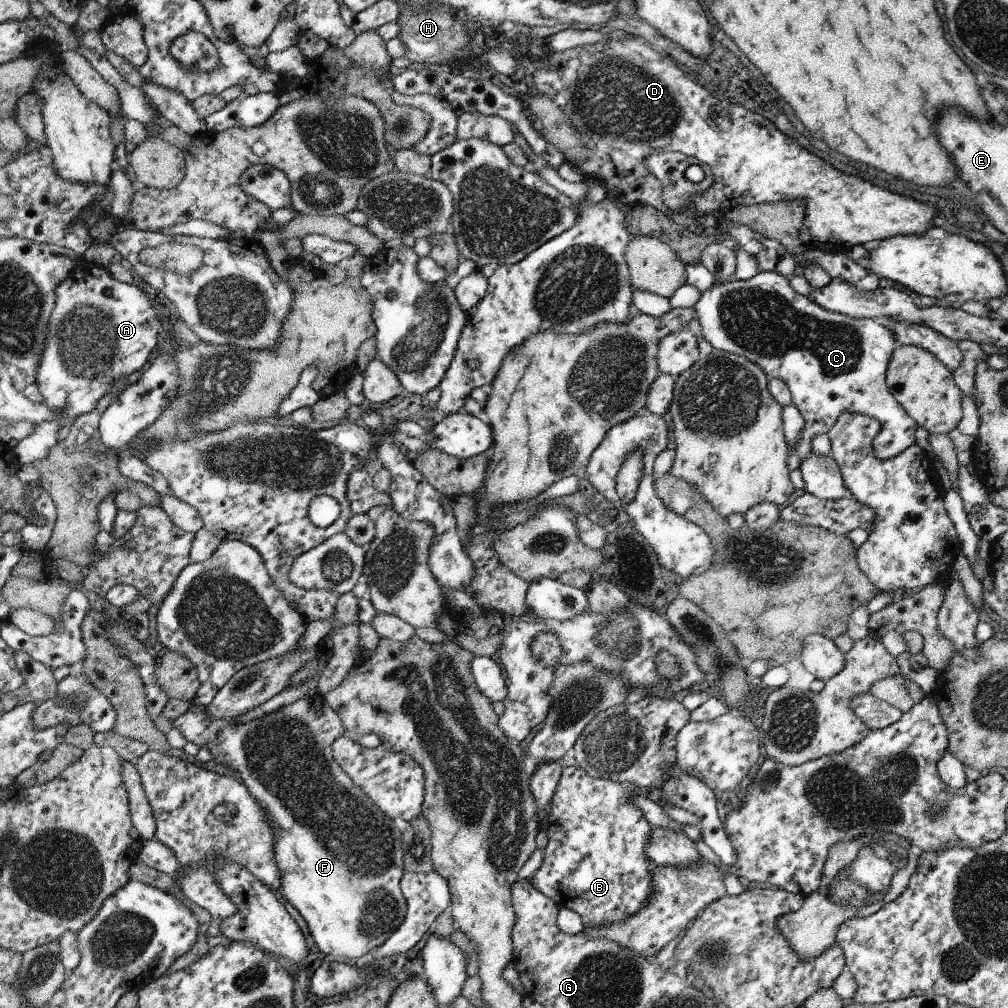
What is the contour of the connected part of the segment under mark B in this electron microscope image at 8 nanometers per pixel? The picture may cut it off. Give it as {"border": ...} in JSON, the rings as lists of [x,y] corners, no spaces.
{"border":[[[578,766],[563,769],[562,778],[559,780],[558,788],[555,792],[554,803],[552,803],[552,810],[547,818],[547,822],[550,822],[550,825],[547,826],[547,833],[550,838],[548,839],[547,847],[543,850],[543,862],[540,868],[534,872],[530,880],[534,888],[555,901],[560,909],[569,908],[577,912],[581,916],[585,928],[599,927],[604,923],[623,923],[624,919],[628,920],[632,915],[643,910],[644,906],[648,904],[648,898],[654,895],[655,886],[653,876],[655,864],[653,864],[646,855],[648,844],[650,844],[651,836],[654,832],[652,832],[652,824],[644,818],[639,806],[631,802],[631,798],[630,790],[624,788],[620,781],[610,782],[608,779],[591,777],[588,773],[584,772],[584,769]]]}

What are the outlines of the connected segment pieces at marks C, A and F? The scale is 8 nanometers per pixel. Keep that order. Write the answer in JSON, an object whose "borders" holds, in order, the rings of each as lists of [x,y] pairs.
{"borders":[[[[760,271],[745,281],[718,282],[701,294],[693,308],[702,326],[702,336],[714,349],[748,357],[748,360],[759,364],[770,378],[781,379],[788,385],[793,405],[805,420],[803,435],[796,445],[801,462],[812,454],[815,436],[830,431],[844,412],[879,420],[880,432],[872,440],[872,451],[881,461],[894,458],[915,444],[914,432],[918,424],[895,399],[887,385],[887,368],[898,344],[895,334],[881,321],[829,311],[796,292],[789,279],[776,271]]],[[[84,264],[78,266],[59,286],[58,304],[51,318],[51,332],[35,383],[51,409],[61,410],[63,414],[55,421],[40,423],[37,431],[14,449],[20,458],[20,466],[34,465],[36,461],[47,459],[51,450],[62,442],[73,421],[81,414],[94,410],[98,401],[115,387],[117,381],[123,377],[135,378],[142,371],[142,366],[149,362],[152,348],[156,348],[162,324],[146,294],[136,286],[116,282],[108,276],[108,271],[98,265]]],[[[316,691],[312,695],[299,698],[290,704],[282,705],[272,712],[264,713],[261,717],[244,721],[243,724],[234,724],[233,720],[236,719],[213,719],[207,713],[205,705],[191,704],[190,708],[182,716],[176,717],[172,723],[184,735],[187,742],[194,742],[201,748],[206,747],[218,764],[240,772],[240,778],[242,778],[251,795],[256,796],[256,800],[260,800],[260,804],[264,804],[268,824],[275,830],[275,859],[277,860],[277,867],[279,868],[282,882],[279,892],[303,916],[319,950],[324,954],[332,954],[332,956],[358,958],[372,948],[379,947],[400,928],[404,916],[407,916],[407,899],[402,896],[403,892],[400,892],[400,878],[403,878],[402,872],[404,872],[405,867],[402,858],[406,858],[406,854],[402,854],[403,838],[400,838],[400,830],[392,826],[393,818],[389,817],[383,810],[380,810],[379,805],[376,805],[371,797],[363,791],[363,788],[360,788],[335,761],[334,744],[340,735],[346,734],[346,729],[343,727],[343,721],[340,716],[335,709],[330,708],[324,697]]]]}

